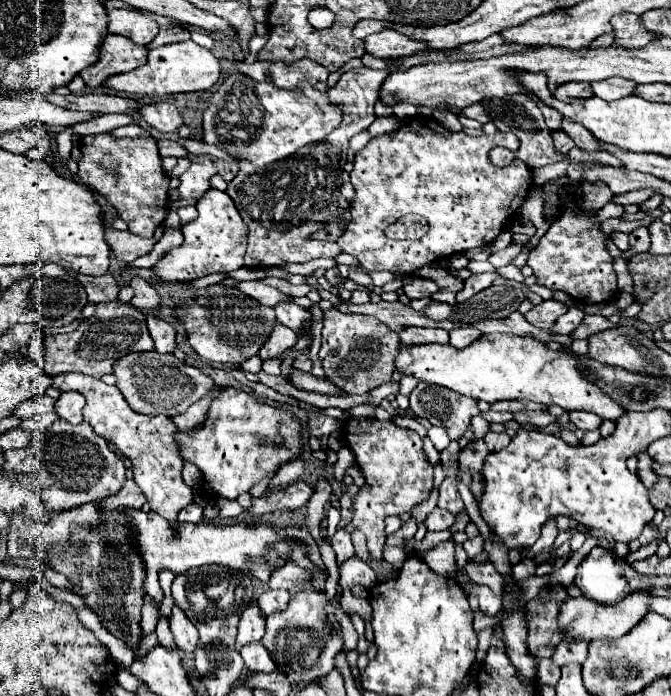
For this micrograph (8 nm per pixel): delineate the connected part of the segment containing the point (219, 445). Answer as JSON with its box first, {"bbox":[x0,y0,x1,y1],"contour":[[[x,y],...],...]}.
{"bbox":[175,388,301,500],"contour":[[[225,388],[207,410],[205,420],[191,432],[179,430],[175,444],[185,462],[195,464],[203,472],[203,490],[207,484],[215,496],[235,500],[265,476],[273,476],[283,464],[301,454],[301,424],[289,410],[273,408],[255,400],[251,394]]]}

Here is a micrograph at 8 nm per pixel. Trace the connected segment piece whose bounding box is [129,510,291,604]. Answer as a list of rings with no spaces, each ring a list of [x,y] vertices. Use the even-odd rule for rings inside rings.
[[[129,510],[131,524],[137,536],[137,548],[141,552],[141,558],[145,562],[147,570],[147,580],[145,580],[145,590],[155,602],[163,602],[163,590],[157,580],[157,572],[163,568],[169,568],[175,574],[183,574],[193,566],[203,566],[203,564],[223,564],[229,566],[231,570],[243,570],[251,572],[255,578],[261,582],[269,582],[271,570],[263,560],[263,550],[267,544],[273,544],[277,552],[287,558],[289,554],[289,542],[281,542],[277,538],[279,530],[271,524],[231,524],[231,526],[219,526],[219,524],[179,524],[177,534],[173,536],[173,530],[167,520],[163,520],[155,512],[143,512],[143,510]]]

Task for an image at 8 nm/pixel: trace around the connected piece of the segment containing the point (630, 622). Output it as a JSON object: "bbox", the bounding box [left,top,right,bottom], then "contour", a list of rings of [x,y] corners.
{"bbox":[559,592,653,642],"contour":[[[633,592],[631,596],[623,598],[617,604],[611,604],[611,606],[595,604],[595,600],[589,600],[585,596],[567,598],[563,602],[563,608],[559,610],[559,628],[563,628],[563,640],[593,642],[599,638],[621,638],[649,612],[651,598],[653,596],[649,592]]]}

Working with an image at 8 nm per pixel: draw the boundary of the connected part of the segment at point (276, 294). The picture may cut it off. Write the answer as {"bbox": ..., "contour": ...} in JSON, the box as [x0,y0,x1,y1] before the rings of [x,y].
{"bbox":[237,282,293,306],"contour":[[[241,282],[241,284],[237,284],[237,288],[265,306],[275,306],[275,304],[281,304],[283,300],[293,300],[291,296],[287,296],[287,294],[279,292],[277,288],[271,288],[263,282]]]}

